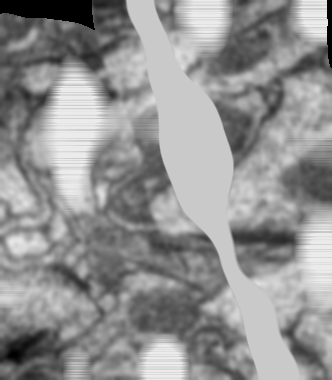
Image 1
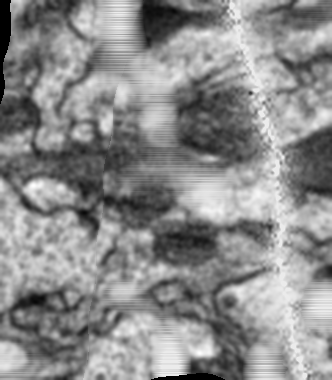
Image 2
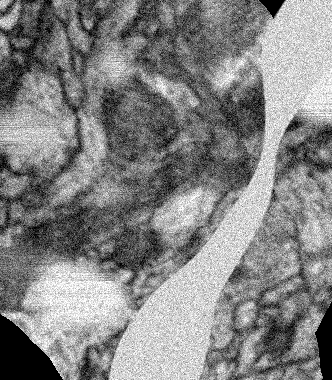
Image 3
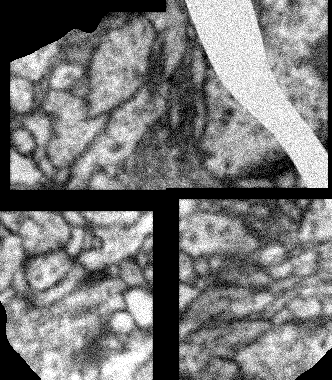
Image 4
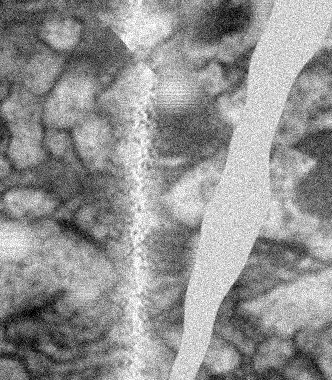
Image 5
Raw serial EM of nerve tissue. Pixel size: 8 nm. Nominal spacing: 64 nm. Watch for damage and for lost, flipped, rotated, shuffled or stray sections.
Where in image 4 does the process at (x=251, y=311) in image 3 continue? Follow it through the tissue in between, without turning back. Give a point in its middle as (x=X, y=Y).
(x=272, y=254)

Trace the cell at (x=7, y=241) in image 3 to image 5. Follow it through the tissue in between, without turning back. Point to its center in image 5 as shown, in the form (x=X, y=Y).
(x=59, y=145)

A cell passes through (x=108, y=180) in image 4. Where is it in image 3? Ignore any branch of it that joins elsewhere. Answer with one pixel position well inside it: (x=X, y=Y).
(x=7, y=184)

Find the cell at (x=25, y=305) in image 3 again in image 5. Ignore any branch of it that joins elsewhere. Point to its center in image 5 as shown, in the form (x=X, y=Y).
(x=22, y=203)

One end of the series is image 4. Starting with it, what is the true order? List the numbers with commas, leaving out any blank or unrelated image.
4, 1, 5, 2, 3

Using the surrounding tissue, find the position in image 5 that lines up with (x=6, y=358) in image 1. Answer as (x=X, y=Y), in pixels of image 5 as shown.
(x=25, y=313)

